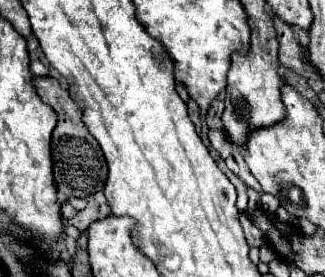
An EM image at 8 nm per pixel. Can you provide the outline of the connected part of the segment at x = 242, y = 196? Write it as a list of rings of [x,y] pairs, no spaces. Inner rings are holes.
[[[227,171],[225,175],[233,181],[233,185],[235,185],[235,189],[237,189],[237,209],[239,209],[239,211],[245,211],[245,209],[247,209],[247,185],[245,185],[237,175],[233,175],[231,171]]]

